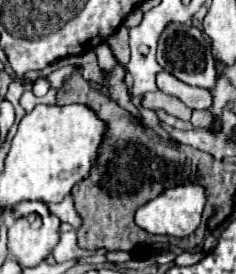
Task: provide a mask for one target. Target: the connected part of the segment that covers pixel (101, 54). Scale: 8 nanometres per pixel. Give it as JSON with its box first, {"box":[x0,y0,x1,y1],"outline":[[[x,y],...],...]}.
{"box":[95,44,117,72],"outline":[[[101,44],[99,48],[95,48],[95,54],[97,54],[97,60],[99,60],[103,70],[109,72],[109,70],[113,70],[117,66],[117,62],[115,62],[115,58],[113,58],[113,54],[111,54],[107,44]]]}

